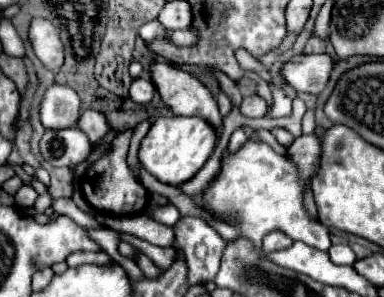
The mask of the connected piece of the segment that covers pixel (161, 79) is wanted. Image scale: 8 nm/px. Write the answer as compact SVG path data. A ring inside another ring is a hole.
M154 63L150 67L150 79L174 115L204 117L216 129L220 139L222 115L218 111L218 103L196 77L168 63Z

